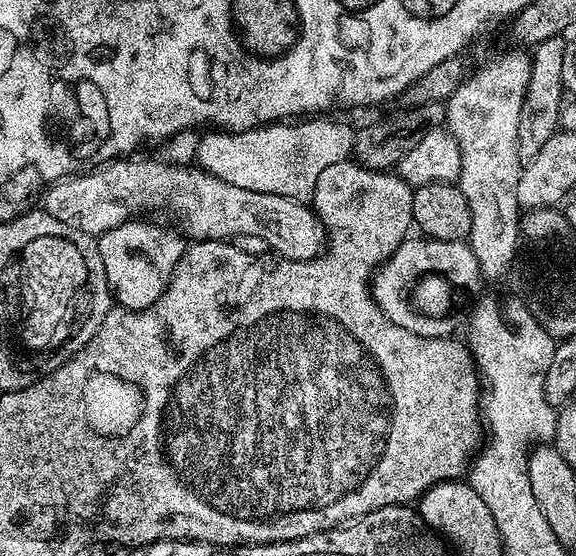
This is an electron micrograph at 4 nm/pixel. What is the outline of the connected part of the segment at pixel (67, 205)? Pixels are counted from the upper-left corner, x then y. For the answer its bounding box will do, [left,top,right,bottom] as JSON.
[42,160,327,262]

